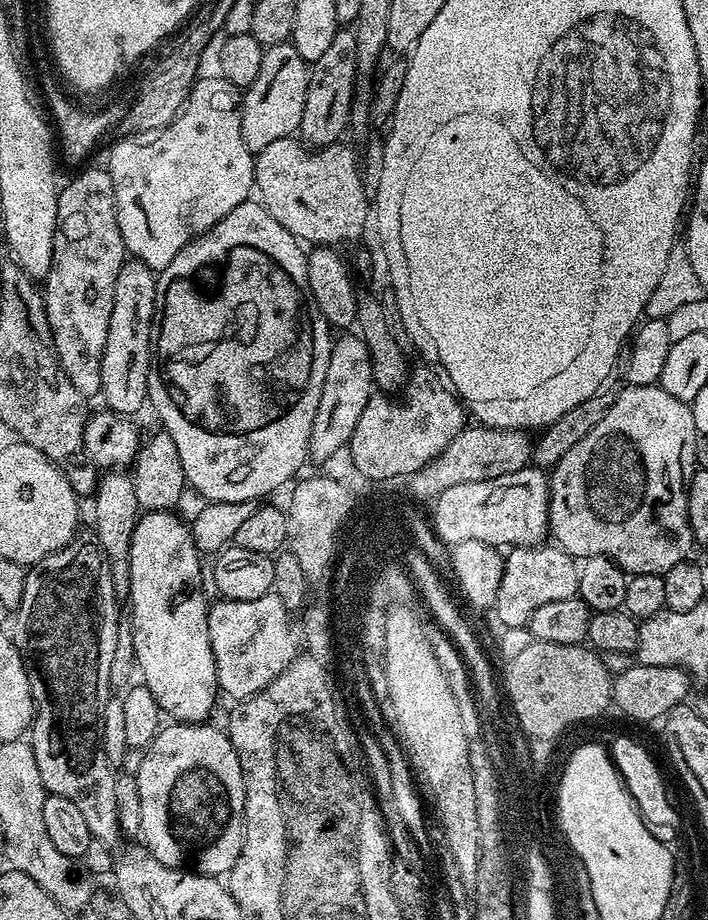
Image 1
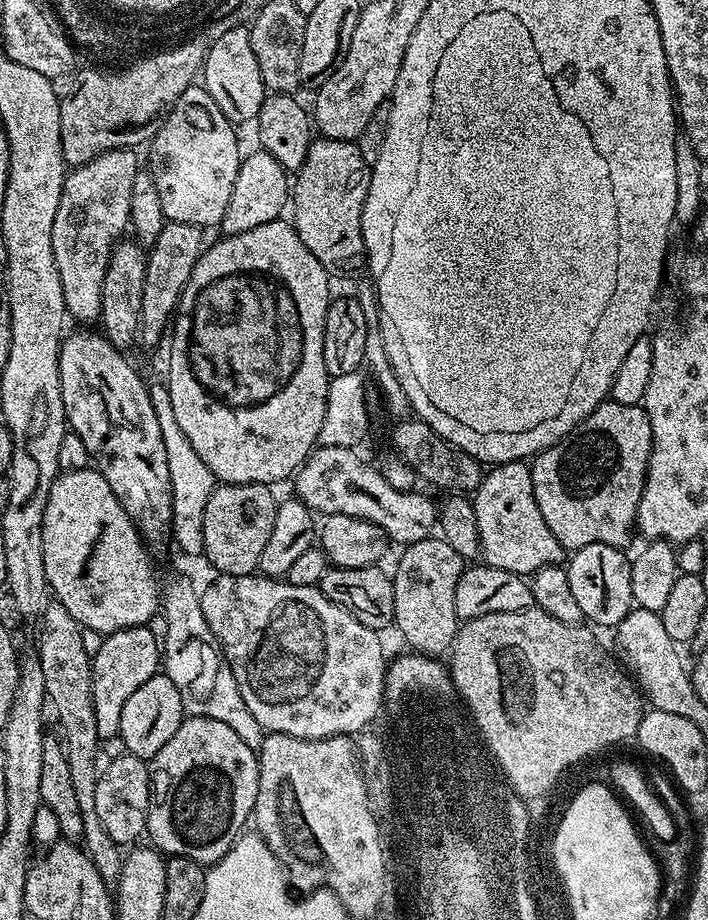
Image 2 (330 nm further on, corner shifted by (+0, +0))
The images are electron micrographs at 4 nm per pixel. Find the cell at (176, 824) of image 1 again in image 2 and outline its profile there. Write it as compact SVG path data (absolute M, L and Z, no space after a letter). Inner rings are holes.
M188 716L174 730L174 738L150 761L150 810L146 836L165 857L181 856L205 866L217 864L249 827L256 810L260 762L257 749L246 746L226 722Z

